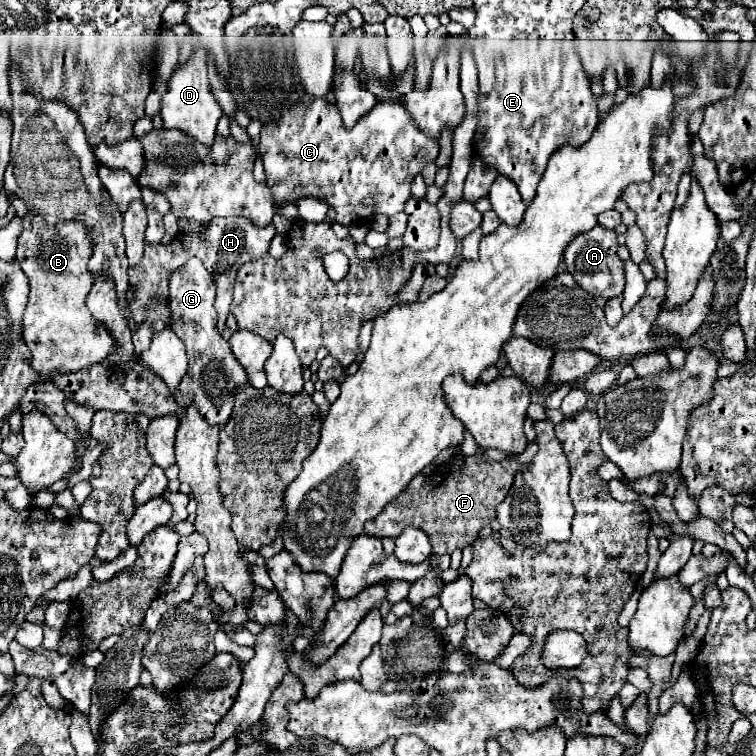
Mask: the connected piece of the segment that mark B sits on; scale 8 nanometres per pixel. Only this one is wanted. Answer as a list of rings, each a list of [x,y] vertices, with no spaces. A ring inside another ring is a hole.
[[[28,213],[24,217],[24,229],[18,237],[18,251],[16,259],[22,265],[22,271],[26,273],[30,281],[30,299],[26,305],[24,313],[24,323],[22,323],[22,333],[28,349],[32,351],[32,367],[40,373],[40,379],[50,379],[54,371],[60,373],[72,373],[82,367],[94,365],[110,357],[120,349],[120,343],[112,337],[112,333],[100,325],[92,313],[86,307],[86,297],[92,289],[92,273],[88,271],[86,261],[90,261],[92,255],[92,237],[88,237],[90,231],[84,221],[72,219],[72,221],[58,221],[50,225],[44,217]]]

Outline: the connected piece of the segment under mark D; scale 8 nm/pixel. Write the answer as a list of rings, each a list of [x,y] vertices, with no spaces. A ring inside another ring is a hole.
[[[196,47],[188,63],[178,65],[172,77],[168,79],[168,93],[162,95],[162,121],[164,127],[168,129],[180,129],[188,133],[190,137],[198,139],[206,147],[212,147],[214,135],[216,135],[216,125],[218,119],[224,115],[222,107],[218,105],[216,97],[212,95],[210,89],[210,79],[208,79],[208,67],[206,67],[206,49]]]

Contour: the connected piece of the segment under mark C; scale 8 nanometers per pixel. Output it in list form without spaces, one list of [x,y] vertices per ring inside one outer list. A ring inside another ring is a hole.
[[[314,97],[308,103],[300,101],[278,121],[264,125],[258,149],[266,169],[266,183],[278,205],[286,201],[296,203],[300,197],[316,197],[326,201],[336,211],[336,221],[342,225],[350,225],[352,221],[366,221],[378,213],[386,213],[390,217],[404,211],[404,203],[412,197],[410,183],[414,175],[418,175],[422,167],[428,161],[434,161],[440,153],[438,139],[430,139],[400,103],[380,101],[372,113],[366,113],[352,129],[346,129],[338,107],[328,103],[324,97]]]

